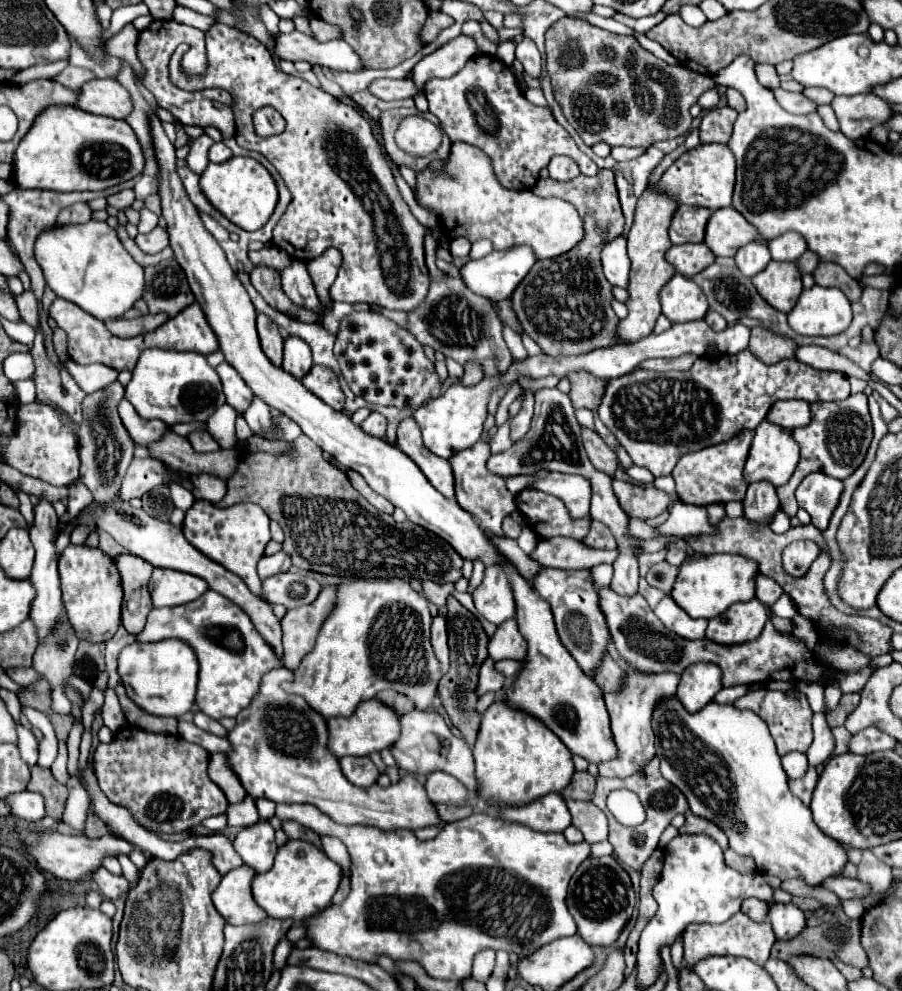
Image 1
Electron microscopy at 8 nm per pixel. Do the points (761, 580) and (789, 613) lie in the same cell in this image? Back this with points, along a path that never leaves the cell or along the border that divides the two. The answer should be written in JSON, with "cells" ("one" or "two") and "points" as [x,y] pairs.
{"cells":"two","points":[[769,609],[772,608],[772,606],[774,606],[777,600],[782,596],[783,592]]}

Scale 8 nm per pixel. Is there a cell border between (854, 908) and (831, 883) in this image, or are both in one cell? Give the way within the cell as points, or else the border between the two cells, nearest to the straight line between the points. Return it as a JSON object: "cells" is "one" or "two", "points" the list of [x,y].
{"cells":"two","points":[[842,902],[849,900],[850,898],[862,897],[863,895],[866,895]]}

